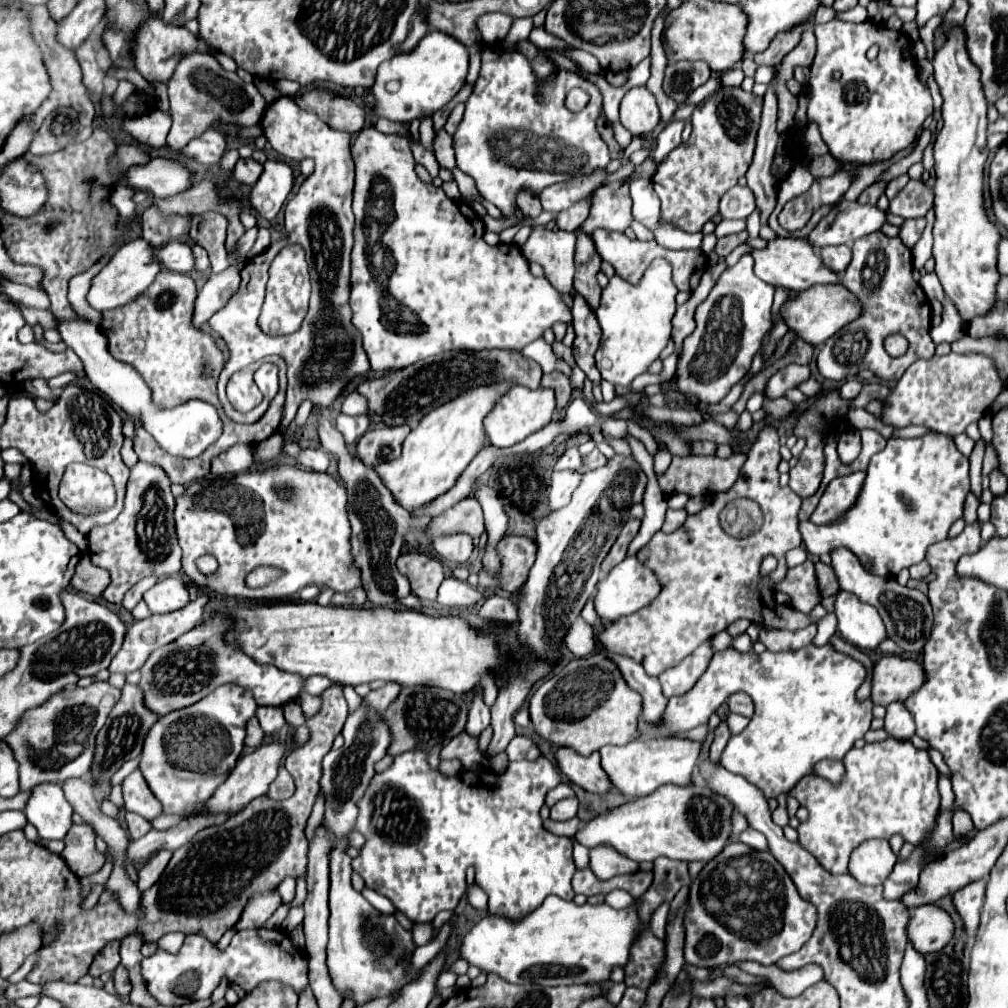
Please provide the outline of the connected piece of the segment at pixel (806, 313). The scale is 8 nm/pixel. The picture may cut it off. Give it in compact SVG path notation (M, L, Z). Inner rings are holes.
M813 285L811 289L787 299L779 311L779 319L783 319L785 325L797 337L815 347L823 345L831 335L835 335L843 325L851 323L855 317L859 317L859 301L843 285Z

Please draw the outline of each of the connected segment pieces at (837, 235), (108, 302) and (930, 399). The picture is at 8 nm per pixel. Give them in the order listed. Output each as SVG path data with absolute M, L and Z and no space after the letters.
M841 201L835 205L823 221L809 233L809 241L815 249L823 245L851 245L853 241L879 231L887 223L887 211L871 205L859 205L857 201Z
M135 239L127 245L123 245L109 263L103 265L103 269L91 279L91 289L87 293L87 303L93 309L115 309L121 305L127 305L135 301L155 279L161 265L153 253L153 247L145 239Z
M949 353L943 357L933 355L931 359L921 359L921 361L915 361L913 365L907 367L903 377L897 381L895 389L887 395L887 399L883 399L881 421L891 425L891 427L923 425L923 427L935 429L939 433L949 433L951 437L955 437L955 435L963 433L969 423L979 421L985 415L989 405L1001 393L1001 387L1003 387L1003 381L999 379L993 361L985 355L975 355L975 353L967 353L967 355Z

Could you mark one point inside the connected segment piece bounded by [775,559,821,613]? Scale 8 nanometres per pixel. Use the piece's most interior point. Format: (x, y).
(801, 582)

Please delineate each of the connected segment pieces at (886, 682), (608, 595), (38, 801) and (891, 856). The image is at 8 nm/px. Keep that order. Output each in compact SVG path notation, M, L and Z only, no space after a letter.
M885 655L871 671L871 701L883 707L893 701L905 701L919 685L923 685L923 667L915 659Z
M633 555L633 557L623 559L619 565L615 565L609 571L609 575L599 581L597 593L593 597L593 605L595 605L597 617L607 623L607 621L617 621L619 617L625 617L643 609L645 605L649 605L649 601L655 599L657 593L659 593L659 581L655 573L651 573L645 565L641 565L639 559Z
M57 783L35 785L23 813L27 821L37 827L39 837L43 839L63 839L73 823L73 809Z
M863 841L849 859L849 875L863 885L883 885L887 875L897 863L897 855L887 841Z

